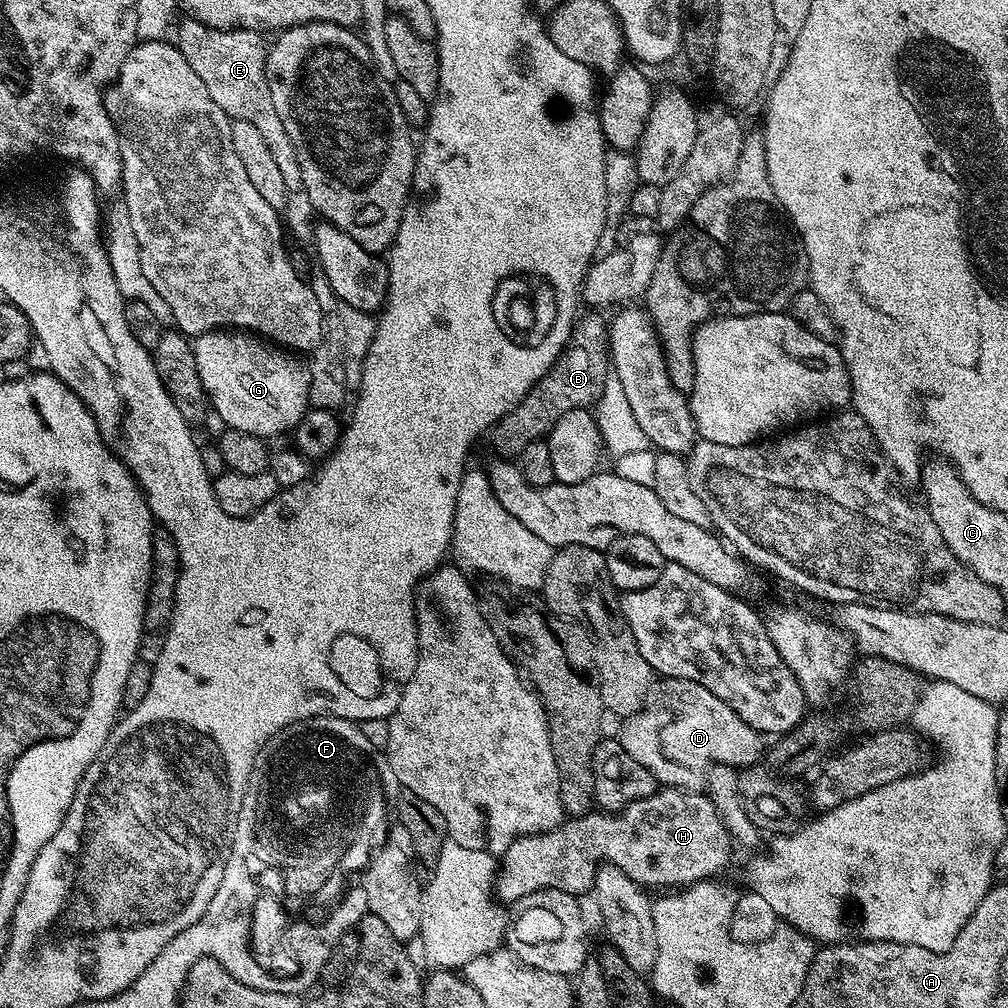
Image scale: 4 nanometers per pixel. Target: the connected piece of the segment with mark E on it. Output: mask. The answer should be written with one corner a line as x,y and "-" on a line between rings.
184,18
176,32
174,43
179,48
182,58
190,62
194,74
202,78
210,98
222,106
222,110
232,120
245,120
253,124
262,134
266,146
274,158
274,166
282,174
282,186
286,186
286,202
282,209
282,220
287,231
296,240
311,241
314,227
314,209
310,194
306,194
302,182
302,166
298,166
298,154
294,154
294,142
286,135
286,126
270,102
270,86
266,82
265,37
248,28
211,28
202,22

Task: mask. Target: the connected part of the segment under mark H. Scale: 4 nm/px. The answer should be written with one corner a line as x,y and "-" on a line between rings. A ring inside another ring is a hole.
664,786
657,790
653,796
647,796
630,806
626,806
622,812
611,813
603,810
593,810
587,816
565,819
564,823
559,824
558,827
552,828
548,832
542,832
539,836
520,836
502,854
502,863
499,865
494,885
494,896
497,901
505,900
505,902
500,902
508,906
516,903
524,895
534,894
536,891
546,891
550,888
565,891
566,894
580,898
583,897
583,892
591,893
593,891
596,882
596,870
605,862
618,866
633,882
643,886
645,889
664,888
660,890
679,890
689,884
696,884
700,880
719,877
721,875
719,872
732,860
732,848
734,849
734,841
729,836
726,827
723,826
723,822
718,816
718,811
715,810
714,802
708,796
702,793
686,792
683,788

